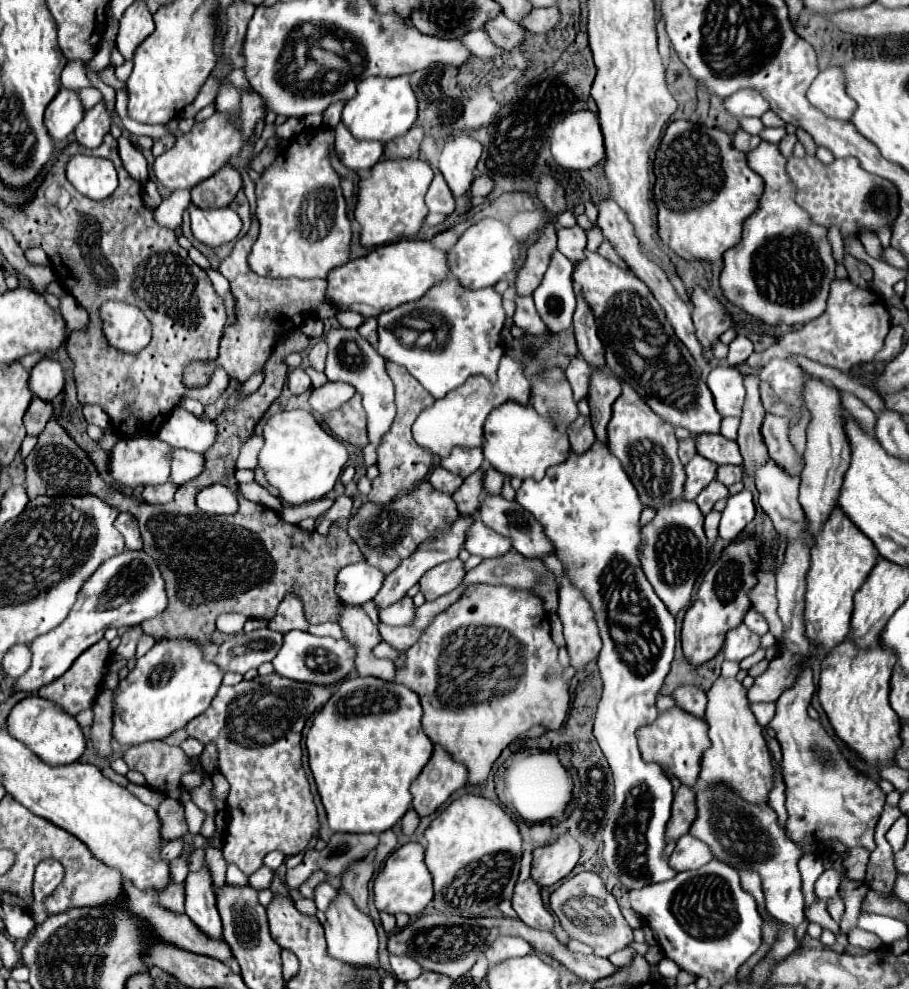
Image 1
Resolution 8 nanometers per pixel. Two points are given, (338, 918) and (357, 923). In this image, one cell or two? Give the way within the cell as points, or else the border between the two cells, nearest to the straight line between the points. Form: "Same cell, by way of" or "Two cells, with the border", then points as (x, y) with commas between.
Same cell, by way of (348, 923)

